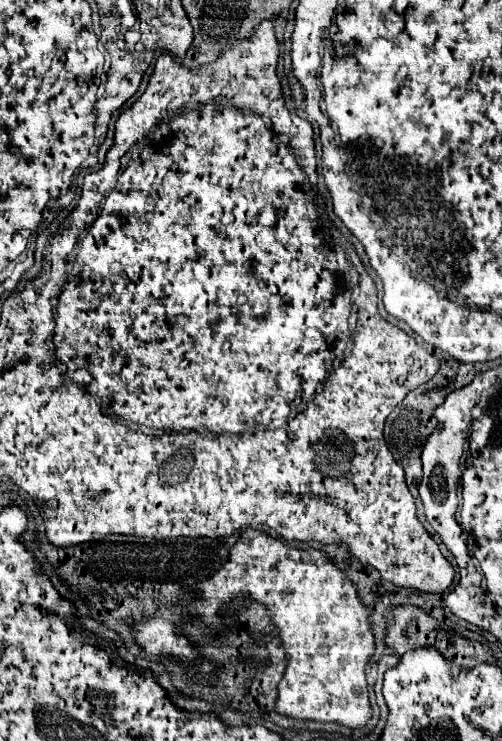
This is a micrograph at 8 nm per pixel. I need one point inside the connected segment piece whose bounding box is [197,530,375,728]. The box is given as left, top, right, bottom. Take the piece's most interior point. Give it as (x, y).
(324, 628)

